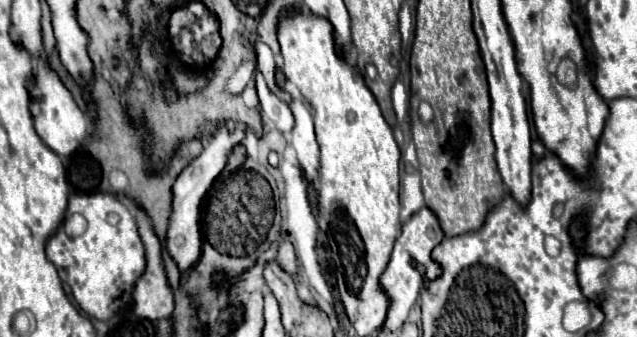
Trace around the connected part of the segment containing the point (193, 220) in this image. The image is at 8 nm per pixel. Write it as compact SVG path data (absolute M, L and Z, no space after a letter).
M221 126L209 140L209 144L203 148L203 152L177 176L175 184L173 184L173 200L171 200L171 216L169 216L169 228L167 228L167 240L165 240L165 248L169 252L169 256L173 258L173 262L177 264L179 272L185 272L187 268L191 268L199 254L201 254L201 230L199 230L199 204L205 196L205 192L211 188L211 184L215 182L215 178L221 174L221 170L225 168L227 156L231 154L231 148L235 144L239 144L245 138L245 132L239 130L237 126L233 126L231 130L227 130L225 126Z

